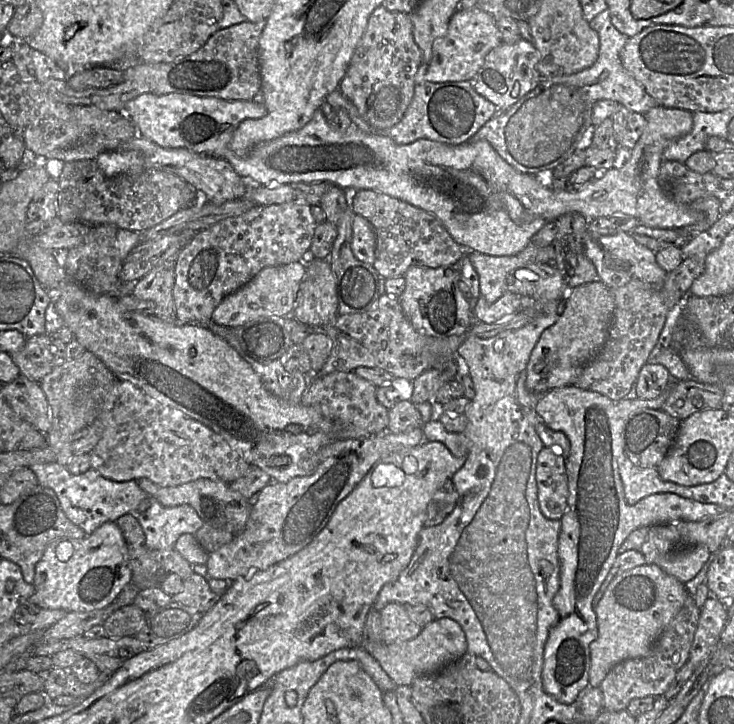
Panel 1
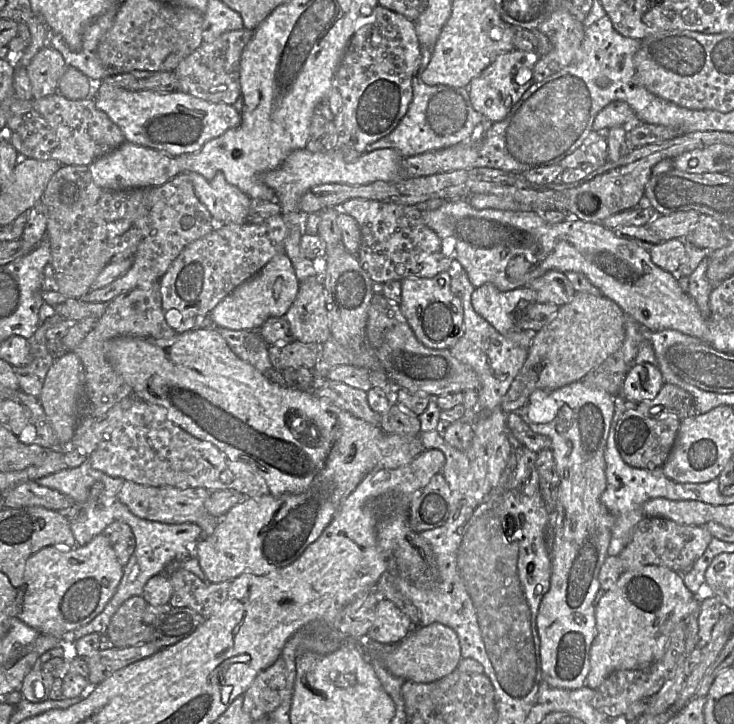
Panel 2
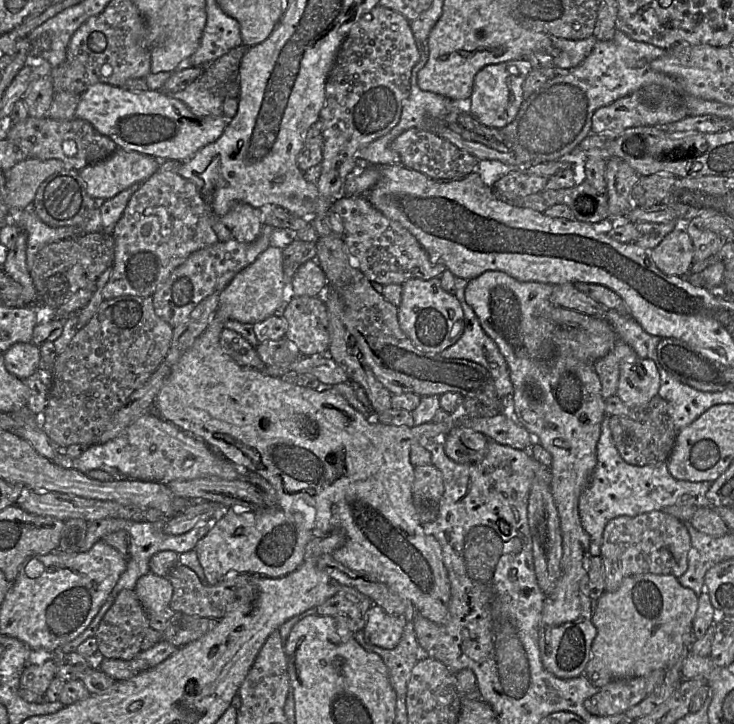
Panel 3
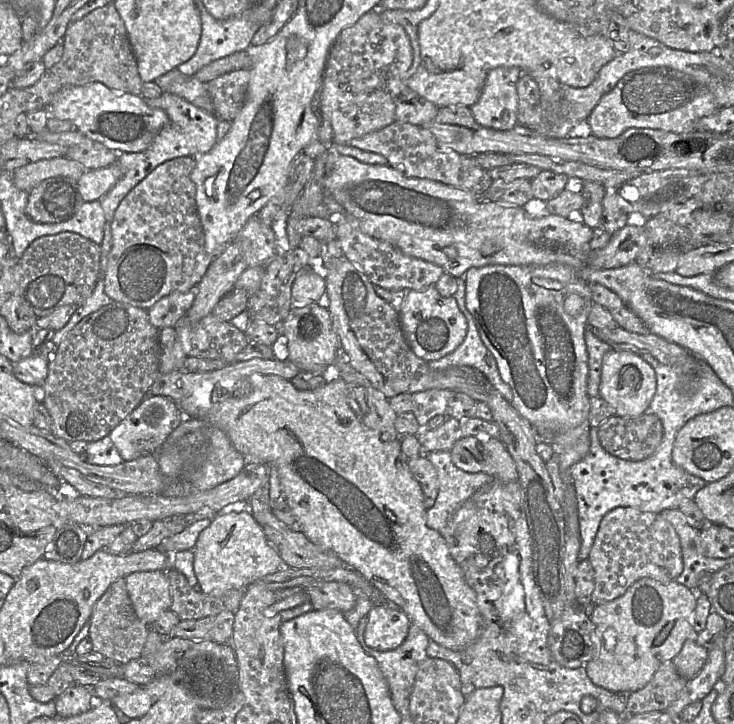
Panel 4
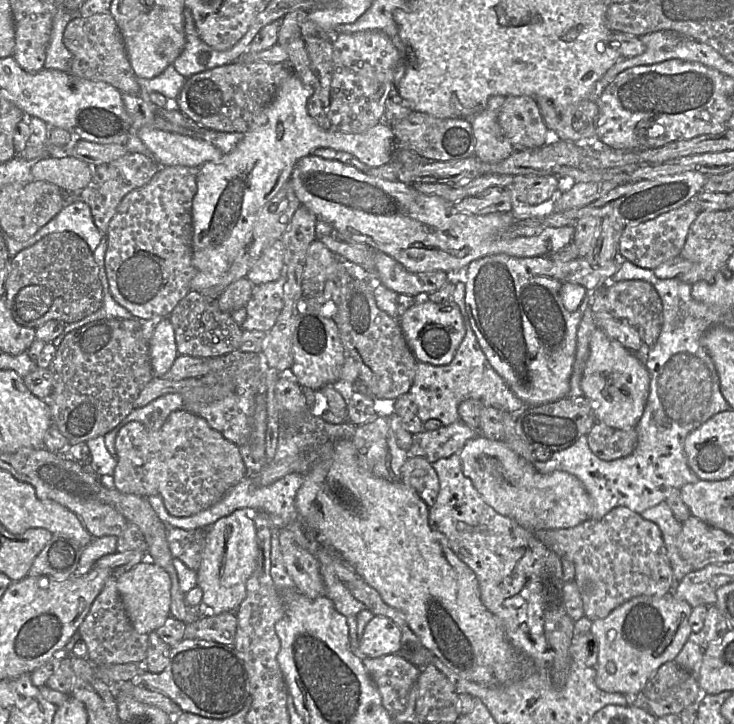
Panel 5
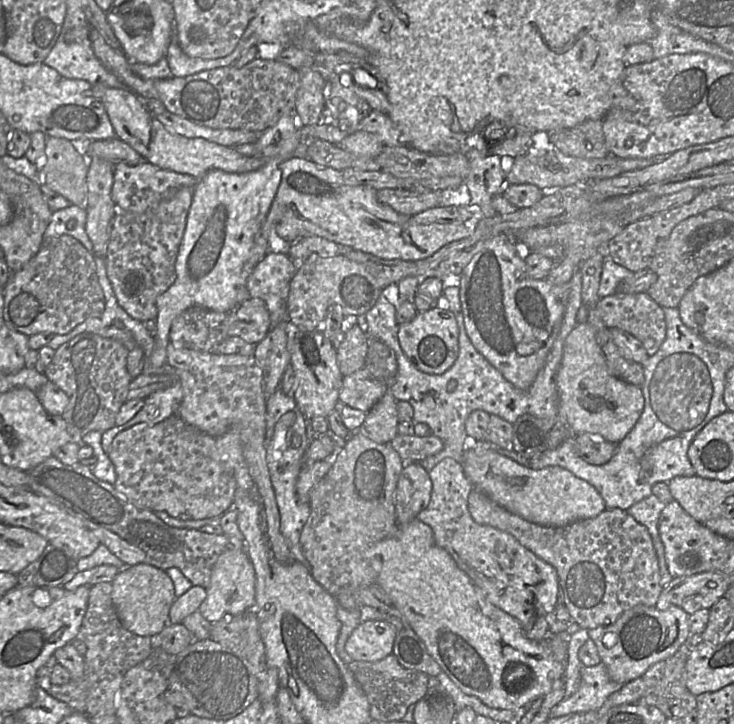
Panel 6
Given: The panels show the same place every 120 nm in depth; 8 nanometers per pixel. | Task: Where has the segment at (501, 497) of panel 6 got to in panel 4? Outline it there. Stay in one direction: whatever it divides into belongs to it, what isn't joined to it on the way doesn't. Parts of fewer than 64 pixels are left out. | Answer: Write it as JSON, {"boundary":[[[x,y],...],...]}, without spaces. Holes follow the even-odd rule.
{"boundary":[[[468,436],[450,450],[454,465],[468,473],[483,472],[502,482],[518,481],[516,464],[500,439]]]}

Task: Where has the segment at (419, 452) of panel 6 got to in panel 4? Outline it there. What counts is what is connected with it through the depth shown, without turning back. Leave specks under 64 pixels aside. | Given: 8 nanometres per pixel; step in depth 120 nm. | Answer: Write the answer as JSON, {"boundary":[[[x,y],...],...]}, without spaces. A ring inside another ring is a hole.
{"boundary":[[[478,417],[450,418],[435,429],[421,429],[417,435],[423,455],[435,451],[450,451],[461,438],[486,436],[499,439],[500,430],[494,421]]]}

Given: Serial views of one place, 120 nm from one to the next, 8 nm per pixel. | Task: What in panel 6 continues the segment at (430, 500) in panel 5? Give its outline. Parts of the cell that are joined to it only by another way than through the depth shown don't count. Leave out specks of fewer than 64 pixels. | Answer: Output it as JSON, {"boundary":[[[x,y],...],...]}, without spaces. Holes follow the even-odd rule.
{"boundary":[[[408,462],[403,467],[395,492],[396,520],[399,526],[407,524],[427,508],[431,499],[432,482],[427,472],[419,462]]]}

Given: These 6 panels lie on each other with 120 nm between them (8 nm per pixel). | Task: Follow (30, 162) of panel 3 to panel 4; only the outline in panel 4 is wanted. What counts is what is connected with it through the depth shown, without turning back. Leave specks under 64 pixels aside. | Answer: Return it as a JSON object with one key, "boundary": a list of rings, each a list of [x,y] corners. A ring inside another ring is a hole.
{"boundary":[[[57,157],[17,168],[13,171],[13,181],[17,188],[30,193],[34,187],[48,178],[62,176],[79,180],[85,171],[79,162],[67,157]]]}

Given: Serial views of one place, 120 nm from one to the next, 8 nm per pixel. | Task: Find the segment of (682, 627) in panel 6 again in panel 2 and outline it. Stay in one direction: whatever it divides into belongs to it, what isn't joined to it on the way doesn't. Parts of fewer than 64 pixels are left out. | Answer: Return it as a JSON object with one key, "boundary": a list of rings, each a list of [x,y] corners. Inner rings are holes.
{"boundary":[[[655,565],[624,571],[595,605],[596,636],[590,647],[589,672],[585,685],[596,690],[616,670],[645,669],[660,660],[676,625],[685,621],[699,606],[700,600],[687,589],[682,575],[676,571]]]}

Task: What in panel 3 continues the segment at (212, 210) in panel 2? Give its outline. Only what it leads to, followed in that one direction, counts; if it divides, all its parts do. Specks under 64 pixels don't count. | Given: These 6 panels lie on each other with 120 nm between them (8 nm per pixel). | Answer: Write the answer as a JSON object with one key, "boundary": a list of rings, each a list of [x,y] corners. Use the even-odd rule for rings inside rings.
{"boundary":[[[236,203],[224,216],[217,216],[210,209],[212,227],[219,241],[235,239],[249,243],[260,234],[263,226],[263,211],[247,203]]]}

